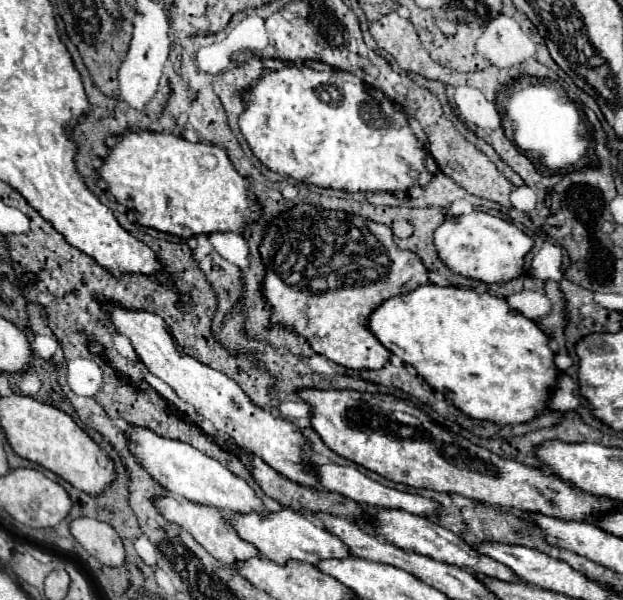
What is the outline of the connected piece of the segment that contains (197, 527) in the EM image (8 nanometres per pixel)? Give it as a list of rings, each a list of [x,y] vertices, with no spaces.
[[[172,496],[158,498],[154,504],[166,516],[166,520],[182,526],[188,534],[192,534],[192,538],[200,546],[204,546],[216,560],[224,562],[226,566],[236,568],[236,564],[246,562],[246,558],[260,558],[258,550],[254,550],[254,546],[250,546],[250,542],[242,542],[242,538],[238,538],[238,532],[234,530],[234,526],[230,526],[230,522],[226,522],[226,514],[222,514],[218,508],[200,506],[200,504],[186,502],[186,500],[176,500]]]

